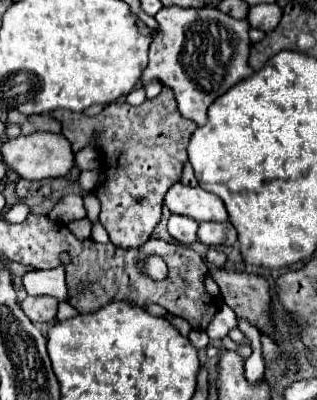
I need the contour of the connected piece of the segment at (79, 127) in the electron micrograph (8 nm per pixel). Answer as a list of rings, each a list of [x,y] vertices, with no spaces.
[[[166,86],[156,98],[140,106],[110,102],[96,116],[68,110],[54,110],[50,116],[62,124],[62,134],[70,140],[74,154],[90,144],[104,152],[102,170],[106,180],[94,194],[102,202],[100,224],[106,228],[112,244],[124,249],[144,244],[162,218],[164,194],[180,180],[182,168],[188,162],[186,146],[198,128],[196,122],[188,122],[178,114],[174,94]]]

